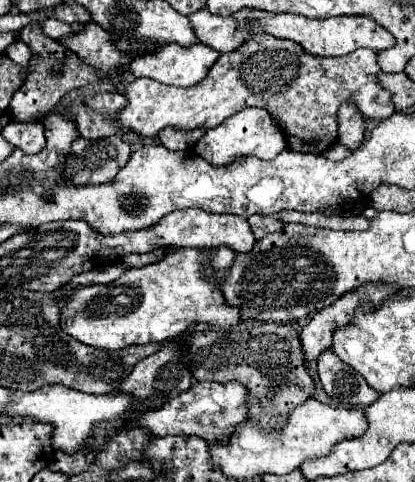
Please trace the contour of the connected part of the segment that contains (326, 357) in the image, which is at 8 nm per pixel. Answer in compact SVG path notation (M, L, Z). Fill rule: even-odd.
M324 351L318 357L318 377L324 391L346 409L366 409L380 397L360 373L350 369L350 365L338 359L332 351Z

